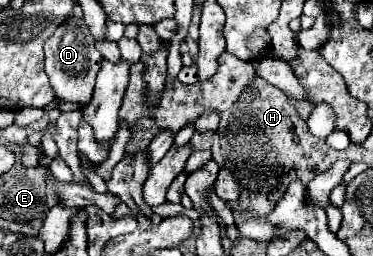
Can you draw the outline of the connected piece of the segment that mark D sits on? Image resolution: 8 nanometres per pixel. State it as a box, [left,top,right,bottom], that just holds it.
[45,17,103,105]

